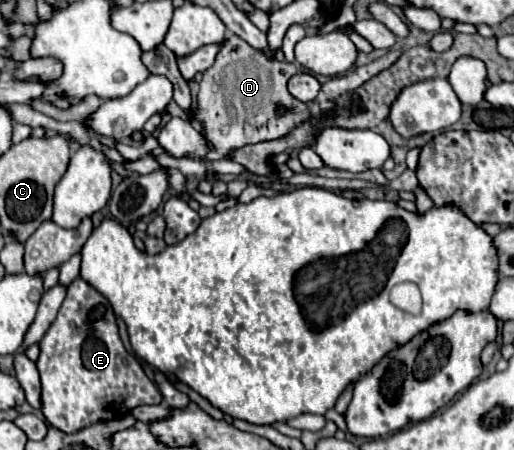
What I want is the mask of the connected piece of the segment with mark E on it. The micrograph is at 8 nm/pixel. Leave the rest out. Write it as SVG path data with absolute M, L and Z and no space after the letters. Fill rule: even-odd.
M82 278L66 288L58 316L40 342L36 366L42 380L42 414L62 432L78 432L98 420L124 418L138 404L160 404L162 400L138 360L128 358L110 304Z

